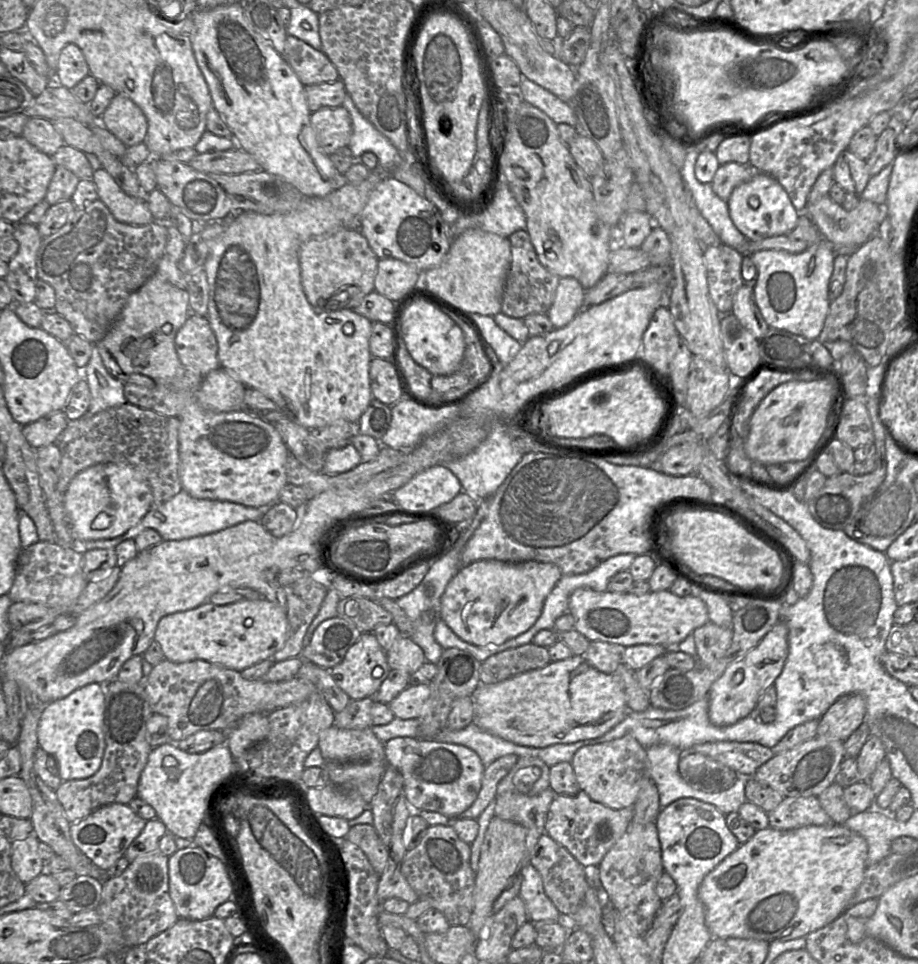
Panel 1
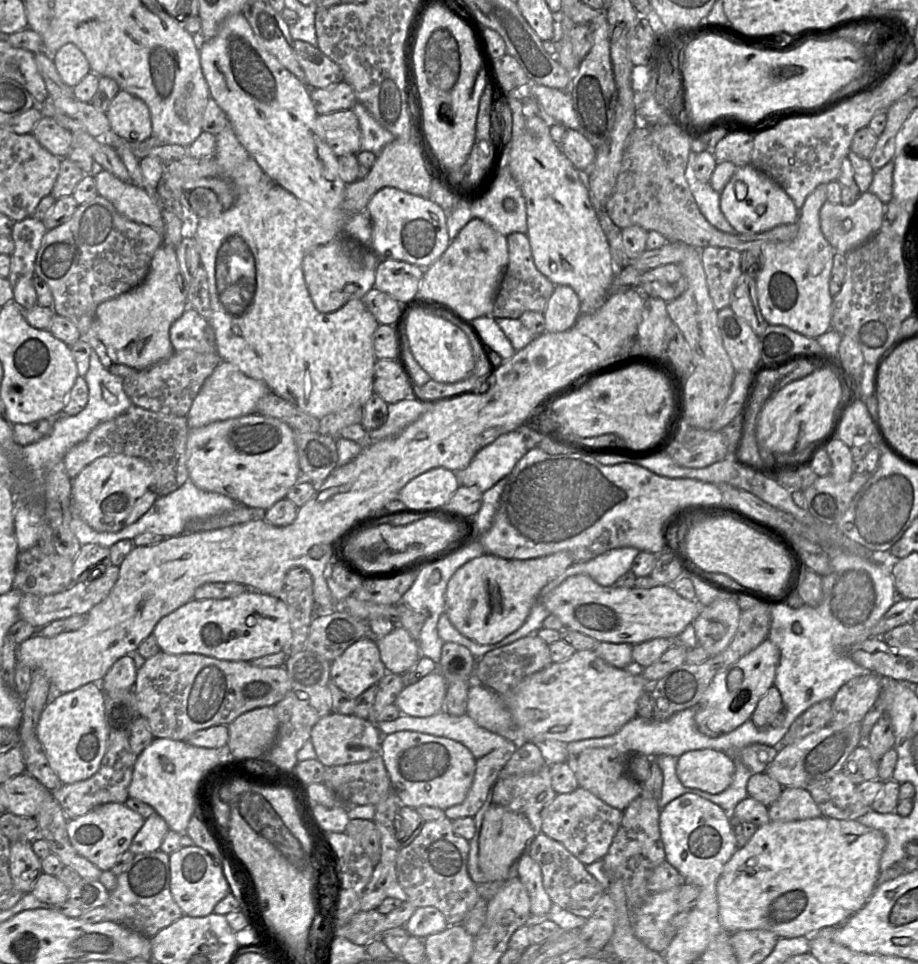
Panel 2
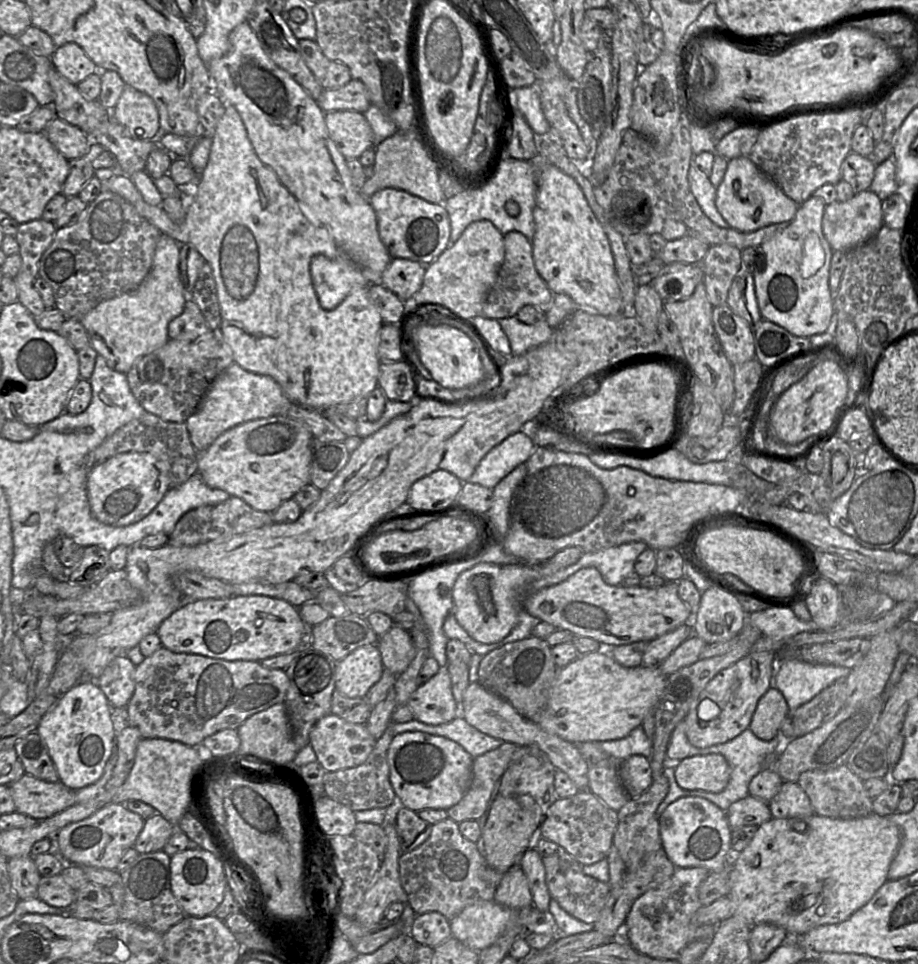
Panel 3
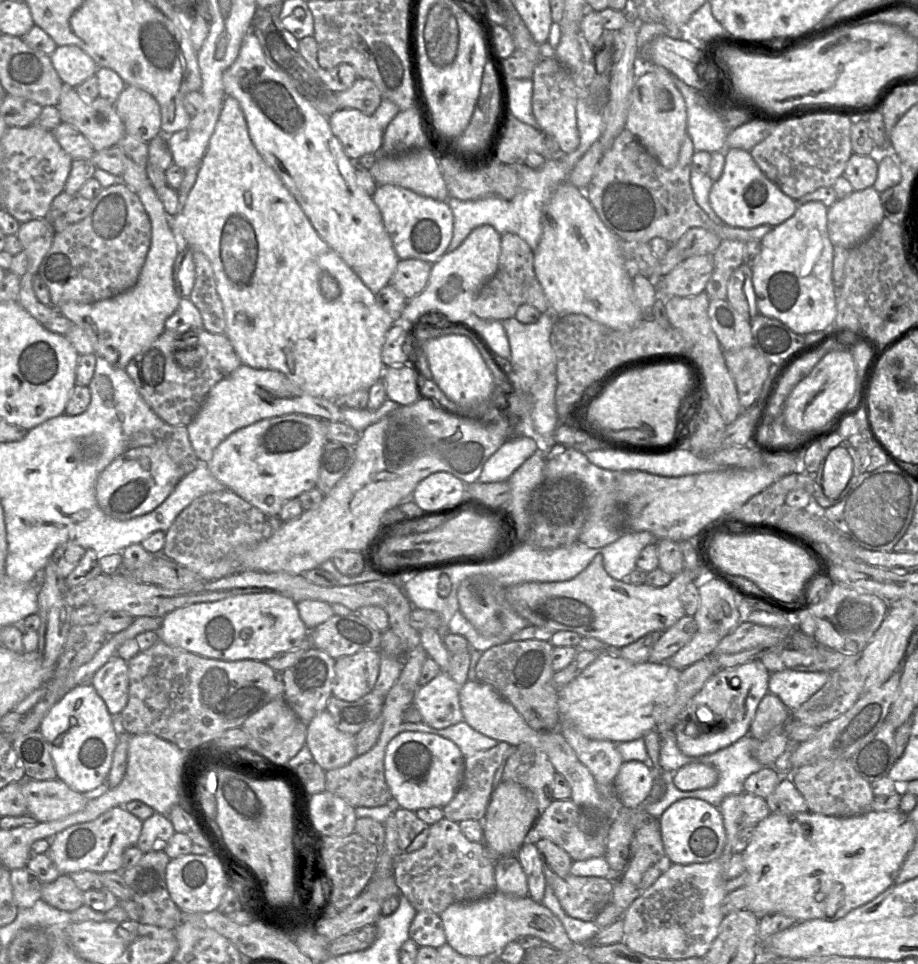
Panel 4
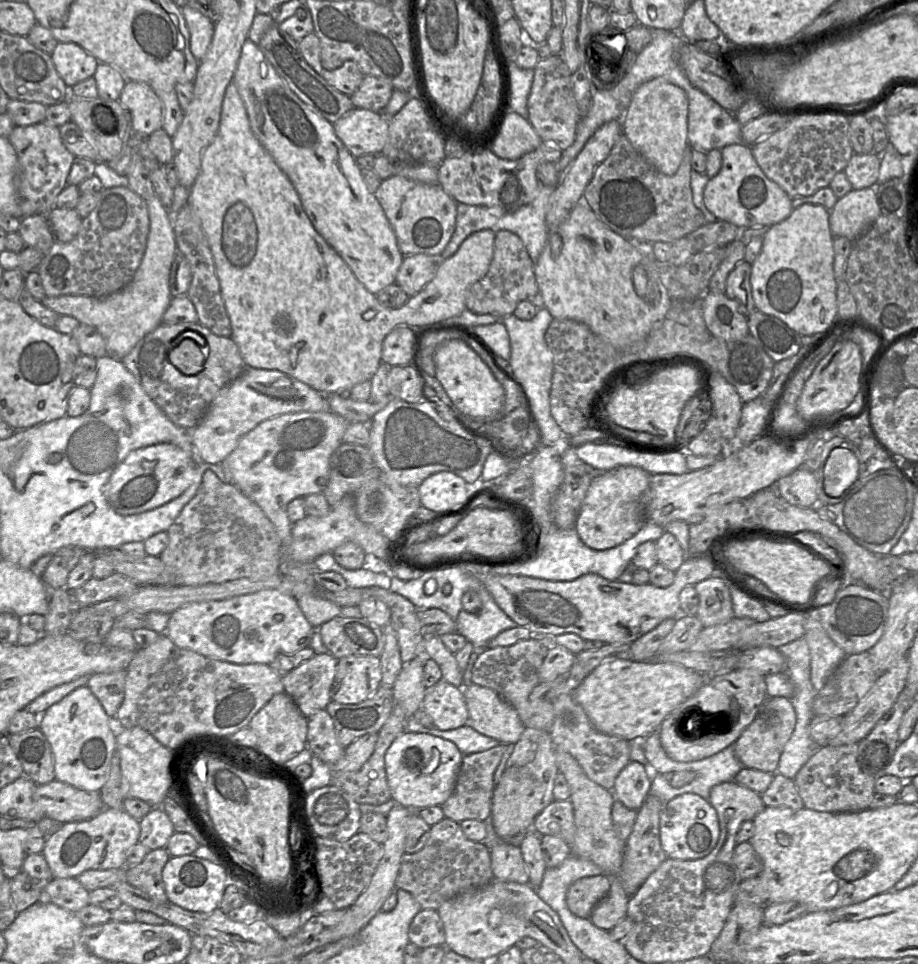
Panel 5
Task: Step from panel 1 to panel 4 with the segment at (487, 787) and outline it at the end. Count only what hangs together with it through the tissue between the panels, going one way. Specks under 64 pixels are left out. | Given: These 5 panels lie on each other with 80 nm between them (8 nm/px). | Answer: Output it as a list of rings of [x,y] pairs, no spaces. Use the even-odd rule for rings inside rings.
[[[499,742],[495,747],[480,751],[465,758],[464,777],[453,799],[443,807],[444,817],[454,822],[463,820],[480,821],[485,817],[493,793],[493,781],[496,770],[511,754],[511,745]]]

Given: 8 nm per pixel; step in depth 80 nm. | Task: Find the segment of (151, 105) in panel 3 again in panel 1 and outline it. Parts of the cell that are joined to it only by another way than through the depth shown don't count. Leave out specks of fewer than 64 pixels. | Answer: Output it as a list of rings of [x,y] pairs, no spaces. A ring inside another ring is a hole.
[[[116,93],[102,114],[101,123],[126,147],[142,143],[148,132],[143,111],[123,93]]]

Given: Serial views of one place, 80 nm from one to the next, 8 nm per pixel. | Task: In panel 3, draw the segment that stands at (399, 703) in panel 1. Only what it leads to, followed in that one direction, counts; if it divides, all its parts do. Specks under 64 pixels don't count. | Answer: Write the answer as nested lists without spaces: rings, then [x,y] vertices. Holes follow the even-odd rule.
[[[440,667],[437,674],[419,685],[406,705],[411,709],[414,719],[428,725],[448,723],[461,716],[446,667]]]

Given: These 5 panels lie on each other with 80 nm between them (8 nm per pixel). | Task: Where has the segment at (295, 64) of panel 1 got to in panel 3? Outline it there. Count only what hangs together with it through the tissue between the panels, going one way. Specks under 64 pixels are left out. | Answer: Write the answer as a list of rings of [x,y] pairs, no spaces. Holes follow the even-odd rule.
[[[300,39],[299,50],[323,89],[340,88],[352,80],[347,65],[328,59],[315,40]]]

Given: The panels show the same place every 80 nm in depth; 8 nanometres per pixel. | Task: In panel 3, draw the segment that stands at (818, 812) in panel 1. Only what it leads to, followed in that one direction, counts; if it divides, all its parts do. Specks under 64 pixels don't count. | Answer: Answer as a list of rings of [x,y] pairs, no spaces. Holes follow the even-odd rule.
[[[784,781],[778,793],[768,802],[772,818],[809,816],[813,808],[807,794],[796,782]]]

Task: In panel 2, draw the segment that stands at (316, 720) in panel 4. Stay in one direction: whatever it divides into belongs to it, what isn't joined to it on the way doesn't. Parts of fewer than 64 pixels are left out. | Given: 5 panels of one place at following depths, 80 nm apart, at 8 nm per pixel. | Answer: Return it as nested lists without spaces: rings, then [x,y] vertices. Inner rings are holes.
[[[331,713],[314,725],[310,741],[315,749],[316,759],[325,767],[334,767],[370,760],[381,752],[382,737],[376,724],[367,719]]]

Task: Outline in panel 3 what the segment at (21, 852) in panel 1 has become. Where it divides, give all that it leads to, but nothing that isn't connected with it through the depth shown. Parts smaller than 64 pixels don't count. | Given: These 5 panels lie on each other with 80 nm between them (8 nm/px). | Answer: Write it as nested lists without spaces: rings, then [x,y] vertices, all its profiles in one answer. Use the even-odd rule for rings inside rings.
[[[29,855],[8,859],[8,873],[13,890],[20,900],[37,897],[41,874],[34,857]]]

